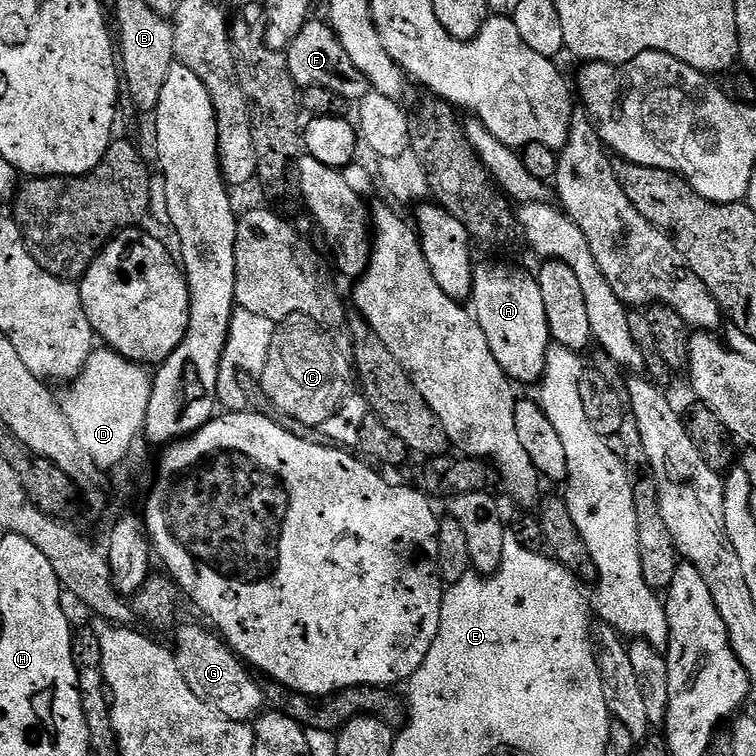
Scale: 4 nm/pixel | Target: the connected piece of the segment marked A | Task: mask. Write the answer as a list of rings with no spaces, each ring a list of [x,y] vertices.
[[[477,261],[472,271],[471,303],[473,315],[503,372],[517,383],[537,383],[544,375],[545,358],[552,343],[546,306],[535,275],[506,262]]]

